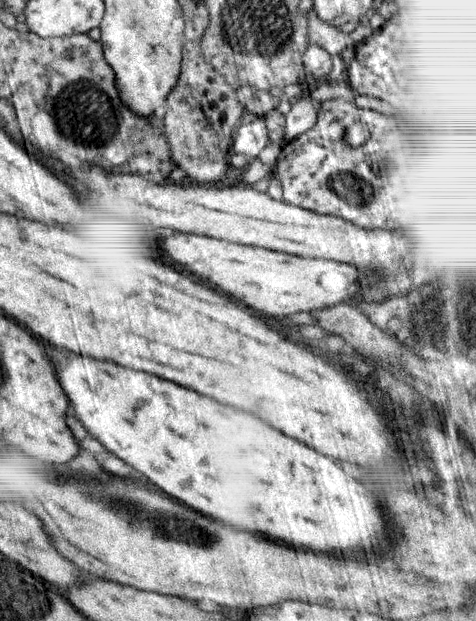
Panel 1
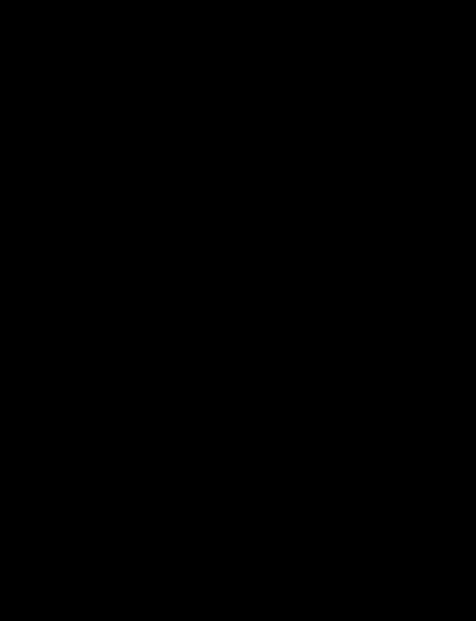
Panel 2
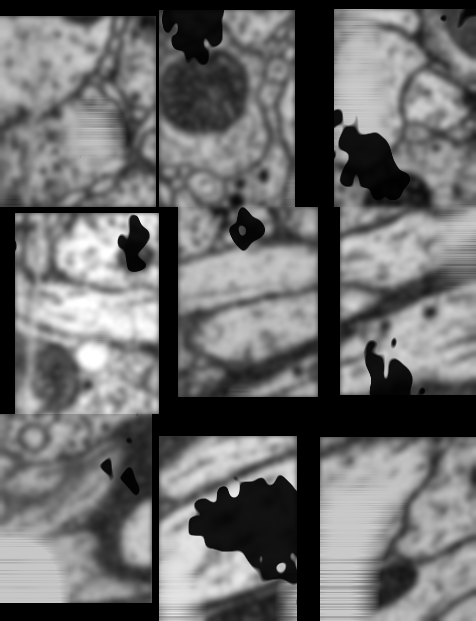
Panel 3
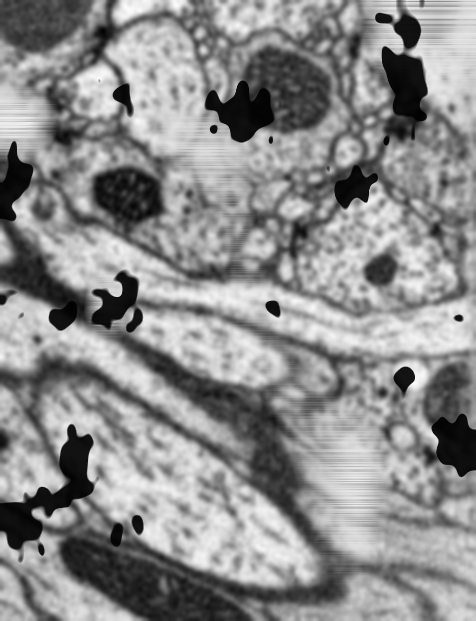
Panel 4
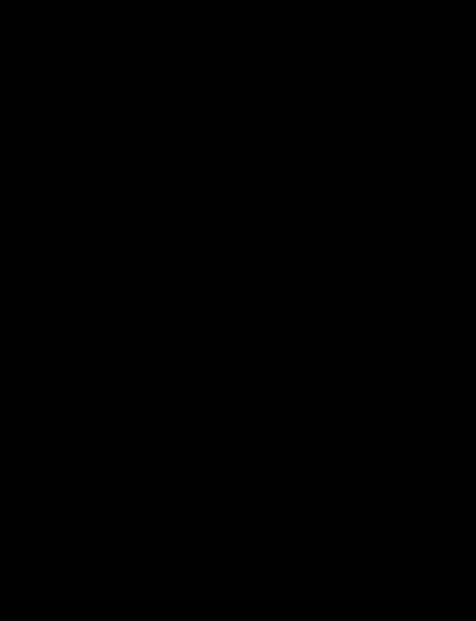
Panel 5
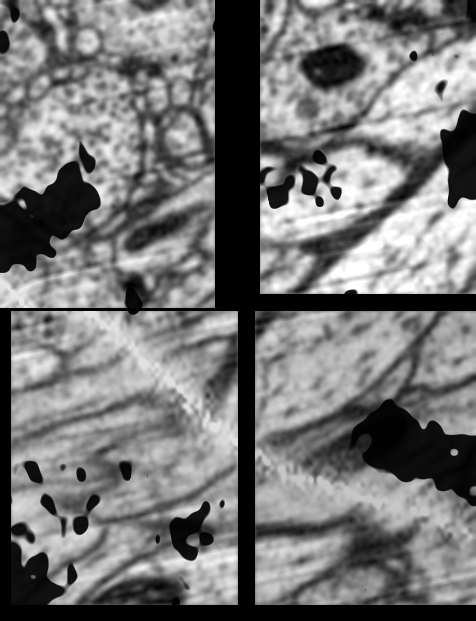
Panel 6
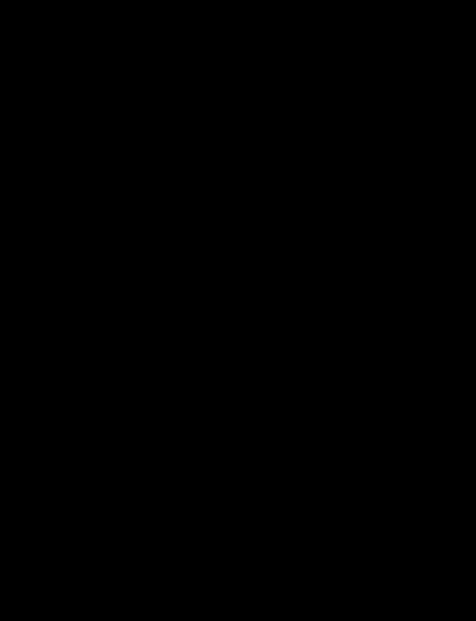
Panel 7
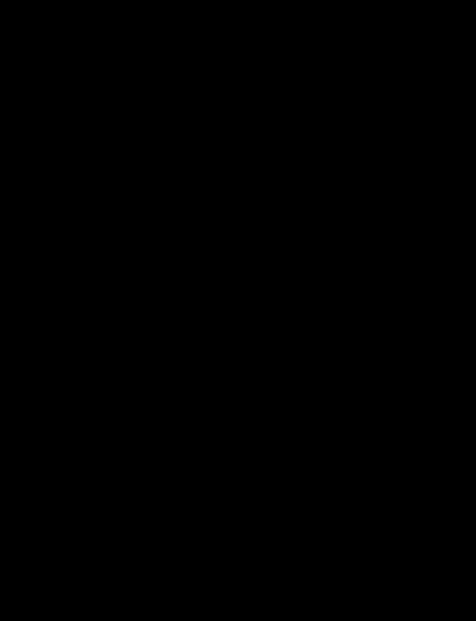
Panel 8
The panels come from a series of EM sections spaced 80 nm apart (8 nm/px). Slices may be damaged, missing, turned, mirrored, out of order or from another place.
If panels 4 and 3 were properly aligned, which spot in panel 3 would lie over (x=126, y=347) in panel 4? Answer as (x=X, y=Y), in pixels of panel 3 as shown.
(x=386, y=325)

